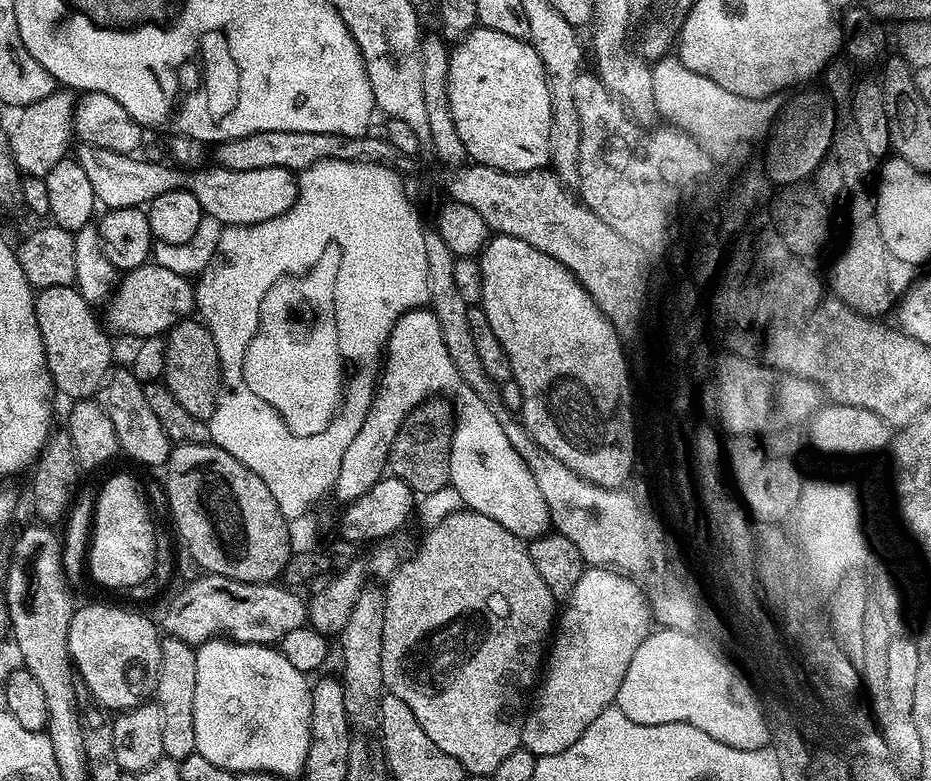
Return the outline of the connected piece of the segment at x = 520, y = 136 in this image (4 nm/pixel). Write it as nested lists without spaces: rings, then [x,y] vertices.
[[[476,26],[451,45],[446,71],[448,109],[458,129],[458,138],[462,138],[462,146],[466,146],[469,161],[503,172],[534,172],[549,163],[547,142],[552,103],[548,75],[528,40],[510,38],[510,34],[498,34],[498,30]]]

